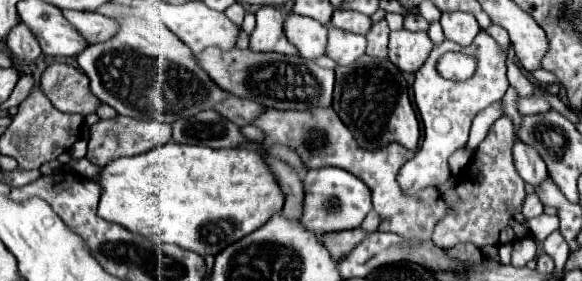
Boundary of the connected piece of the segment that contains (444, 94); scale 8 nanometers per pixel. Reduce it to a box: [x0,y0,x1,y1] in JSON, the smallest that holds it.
[398,32,508,194]

